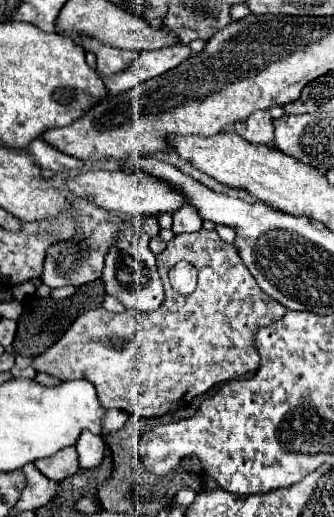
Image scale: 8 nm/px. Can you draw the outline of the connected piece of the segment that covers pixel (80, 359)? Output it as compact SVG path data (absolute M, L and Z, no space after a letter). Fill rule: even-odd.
M216 230L178 234L168 242L168 248L156 256L156 266L160 278L164 280L166 298L162 308L152 312L126 310L122 314L112 314L104 308L88 310L76 318L76 322L54 346L32 360L32 368L36 372L56 376L58 380L84 378L94 384L98 390L98 400L106 410L118 408L144 418L174 412L182 406L188 406L194 396L204 394L216 382L236 380L246 372L258 370L260 358L258 348L254 346L256 332L262 326L278 322L278 318L282 318L288 310L256 286L254 276L242 264L234 244L226 244L216 234ZM180 260L190 262L198 270L198 286L190 296L178 294L168 282L168 270Z

